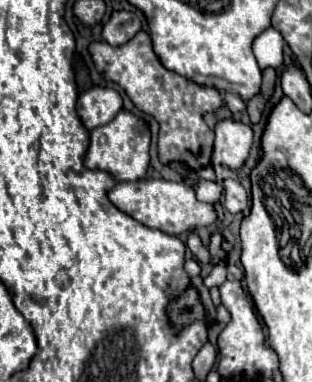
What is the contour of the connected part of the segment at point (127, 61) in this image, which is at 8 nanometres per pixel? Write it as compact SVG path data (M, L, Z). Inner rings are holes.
M139 31L131 41L119 47L111 47L105 41L91 43L89 53L95 61L95 67L109 81L121 85L129 99L137 105L137 109L159 121L159 161L163 165L181 163L191 171L199 171L201 167L209 165L213 153L213 133L207 127L203 115L213 113L215 109L225 105L217 89L199 87L185 77L165 69L153 53L151 39L145 31Z

